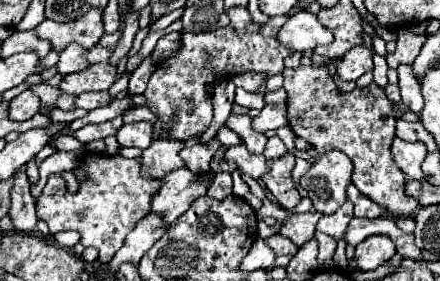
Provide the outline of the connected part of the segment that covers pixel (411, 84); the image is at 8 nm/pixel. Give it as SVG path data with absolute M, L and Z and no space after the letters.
M400 64L398 66L398 86L400 86L400 96L402 102L416 114L420 114L422 110L422 94L420 94L420 84L418 84L418 76L412 72L412 66L408 64Z

